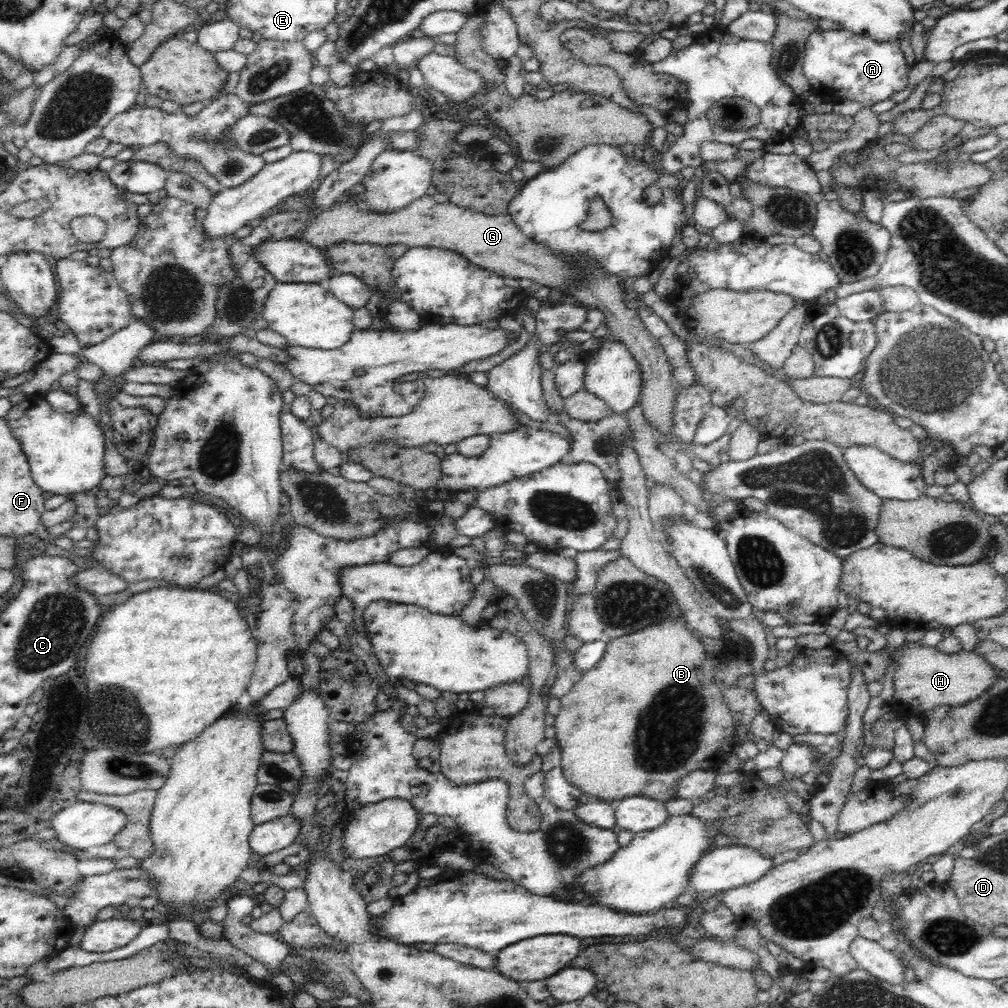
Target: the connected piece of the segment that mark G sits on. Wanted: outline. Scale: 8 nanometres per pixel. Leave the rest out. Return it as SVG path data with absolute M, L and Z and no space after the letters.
M424 195L414 199L408 206L395 210L394 214L382 214L372 209L362 209L362 201L349 198L346 202L333 204L326 210L316 213L305 228L304 236L299 238L311 246L326 250L331 245L342 242L379 245L406 244L408 248L438 247L452 250L472 264L491 270L504 278L529 278L536 286L566 291L571 300L587 308L597 308L604 313L608 335L606 340L620 341L636 359L641 370L642 390L640 405L656 435L672 436L675 387L673 368L660 345L658 338L652 336L640 320L637 309L626 307L623 300L624 289L620 286L624 279L611 276L593 258L581 258L579 254L557 254L546 245L538 245L514 224L512 217L504 213L488 216L447 201L438 203L432 196Z

